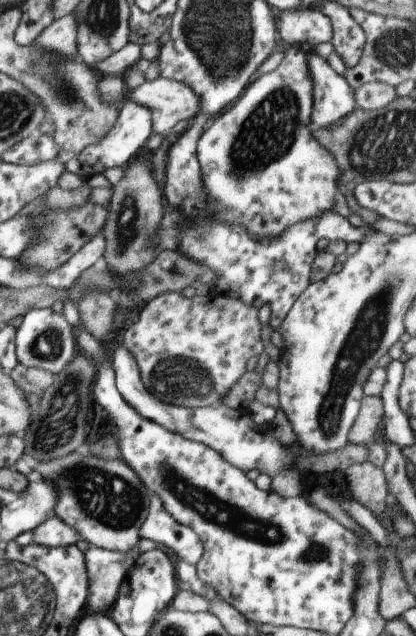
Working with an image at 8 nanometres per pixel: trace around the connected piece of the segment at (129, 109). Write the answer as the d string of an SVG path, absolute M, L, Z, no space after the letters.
M126 100L120 106L118 120L114 124L114 128L98 144L92 144L92 146L84 148L74 158L70 158L65 163L66 170L80 176L86 184L90 178L96 174L103 174L104 170L108 170L108 168L122 167L122 164L127 164L128 160L146 144L146 140L148 141L152 134L152 112L142 104Z

